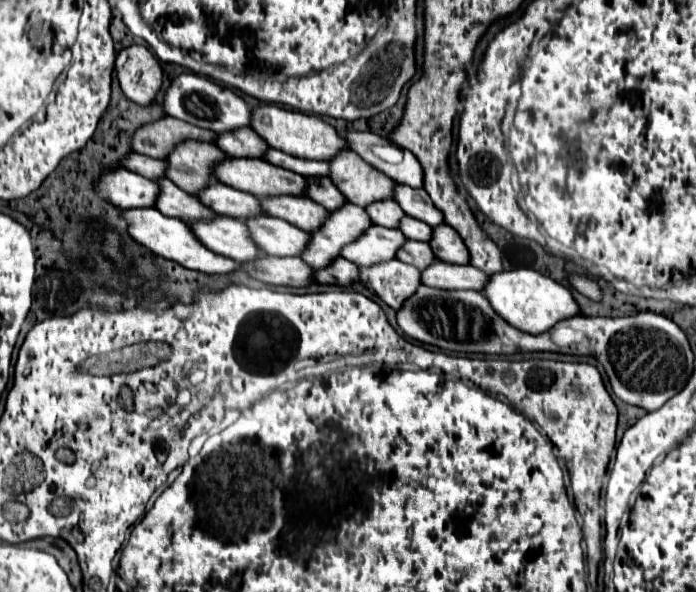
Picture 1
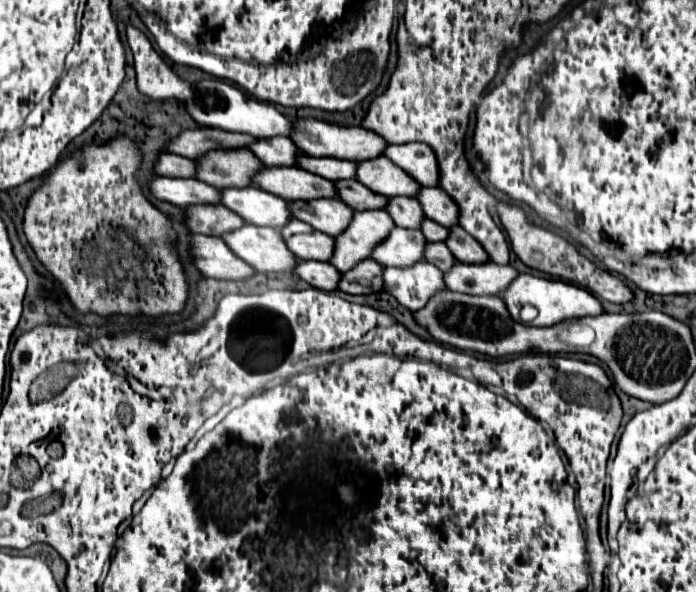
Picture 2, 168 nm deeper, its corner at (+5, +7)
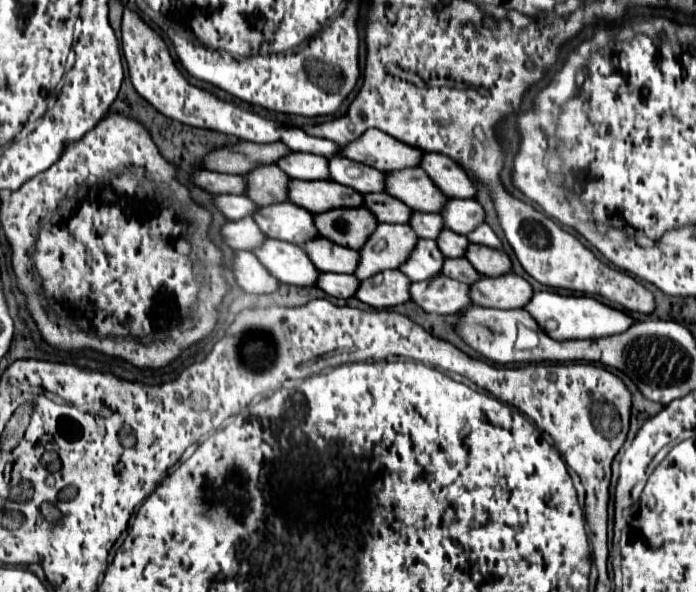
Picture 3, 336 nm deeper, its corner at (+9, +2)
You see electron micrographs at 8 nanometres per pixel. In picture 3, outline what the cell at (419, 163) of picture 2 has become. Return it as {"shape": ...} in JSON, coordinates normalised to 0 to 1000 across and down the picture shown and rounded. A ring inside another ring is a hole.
{"shape":[[[609,258],[603,269],[603,282],[641,333],[658,333],[658,336],[681,333],[684,319],[678,306],[672,302],[670,292],[664,292],[664,282],[658,282],[641,262]]]}

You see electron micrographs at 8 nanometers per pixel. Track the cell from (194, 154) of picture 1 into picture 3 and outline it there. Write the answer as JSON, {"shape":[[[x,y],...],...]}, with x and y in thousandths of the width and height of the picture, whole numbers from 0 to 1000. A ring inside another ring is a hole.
{"shape":[[[371,279],[368,285],[351,296],[351,306],[353,306],[351,329],[371,350],[414,336],[411,313],[417,302],[394,279]]]}

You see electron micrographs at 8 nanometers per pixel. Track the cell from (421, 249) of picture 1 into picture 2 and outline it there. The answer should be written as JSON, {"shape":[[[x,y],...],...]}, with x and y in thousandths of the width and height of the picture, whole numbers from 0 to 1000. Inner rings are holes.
{"shape":[[[626,409],[612,416],[612,439],[624,443],[624,449],[629,449],[635,459],[644,459],[647,449],[655,446],[652,429],[644,422],[644,416],[638,409]]]}

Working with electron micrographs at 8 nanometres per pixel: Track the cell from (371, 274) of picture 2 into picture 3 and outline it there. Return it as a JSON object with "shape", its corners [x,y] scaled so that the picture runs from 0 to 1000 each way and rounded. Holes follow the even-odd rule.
{"shape":[[[560,454],[517,475],[511,502],[537,522],[552,522],[586,508],[586,481],[589,471],[583,465],[569,454]]]}

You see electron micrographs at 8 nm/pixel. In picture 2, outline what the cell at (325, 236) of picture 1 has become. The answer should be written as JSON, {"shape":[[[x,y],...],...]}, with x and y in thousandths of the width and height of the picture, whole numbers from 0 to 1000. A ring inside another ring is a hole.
{"shape":[[[555,355],[511,358],[509,375],[483,402],[480,436],[474,446],[489,459],[506,456],[514,443],[532,436],[534,422],[557,402],[563,385],[569,385],[569,378]]]}

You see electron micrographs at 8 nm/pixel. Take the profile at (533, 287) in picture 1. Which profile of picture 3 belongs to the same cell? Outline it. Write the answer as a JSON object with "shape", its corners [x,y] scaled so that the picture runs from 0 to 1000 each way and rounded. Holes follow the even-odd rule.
{"shape":[[[770,492],[764,505],[753,515],[753,522],[767,535],[773,552],[784,559],[793,573],[810,576],[810,573],[856,573],[868,566],[882,566],[899,559],[911,542],[888,525],[879,522],[851,502],[842,498],[805,498],[796,492]]]}

